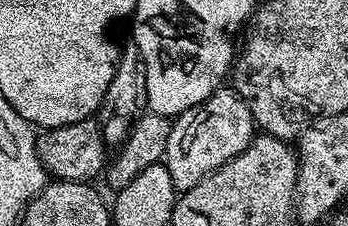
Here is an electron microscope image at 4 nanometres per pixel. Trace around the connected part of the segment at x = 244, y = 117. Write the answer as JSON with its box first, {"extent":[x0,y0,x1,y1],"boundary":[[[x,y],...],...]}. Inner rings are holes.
{"extent":[164,86,257,193],"boundary":[[[228,86],[217,88],[216,93],[199,108],[175,117],[164,154],[177,193],[190,191],[202,182],[202,178],[245,152],[257,132],[256,121],[246,102]]]}

